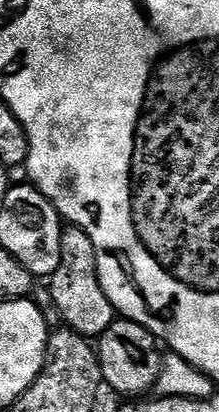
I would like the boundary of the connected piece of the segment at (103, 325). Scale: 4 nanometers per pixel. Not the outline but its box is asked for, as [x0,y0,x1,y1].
[49,227,117,339]

